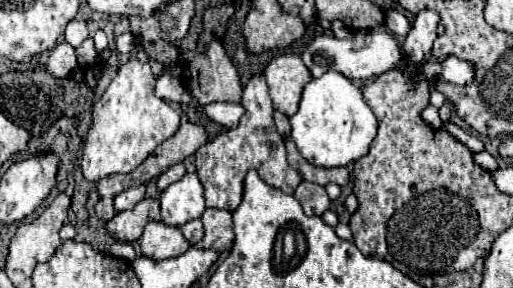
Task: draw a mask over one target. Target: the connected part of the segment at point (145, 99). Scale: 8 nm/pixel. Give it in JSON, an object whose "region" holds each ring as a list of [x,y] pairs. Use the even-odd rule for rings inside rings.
{"region":[[[137,57],[129,59],[127,63],[123,63],[119,67],[115,79],[109,83],[103,97],[93,105],[93,121],[91,121],[89,133],[83,141],[83,157],[81,157],[81,169],[83,169],[85,179],[95,183],[95,181],[115,175],[115,173],[131,173],[137,165],[141,165],[155,151],[157,145],[167,141],[179,129],[177,111],[171,109],[163,99],[155,97],[155,93],[153,93],[155,81],[157,81],[157,77],[153,75],[151,65],[147,61],[139,61]]]}

